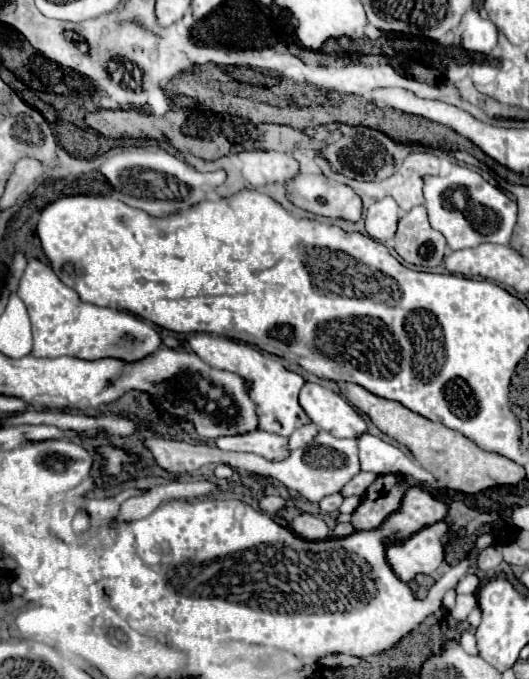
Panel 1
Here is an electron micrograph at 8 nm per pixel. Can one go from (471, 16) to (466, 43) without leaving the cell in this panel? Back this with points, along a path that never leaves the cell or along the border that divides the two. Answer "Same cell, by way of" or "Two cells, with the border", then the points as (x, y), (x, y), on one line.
Same cell, by way of (474, 41)

